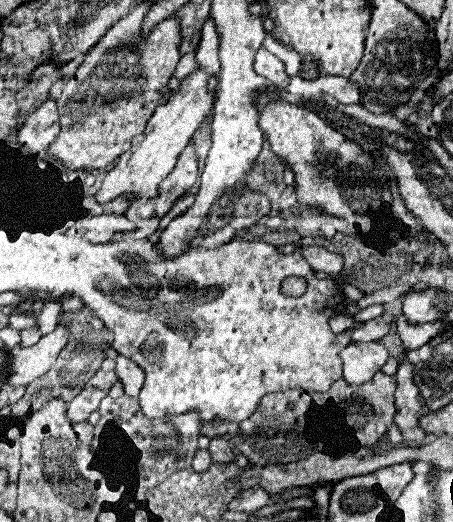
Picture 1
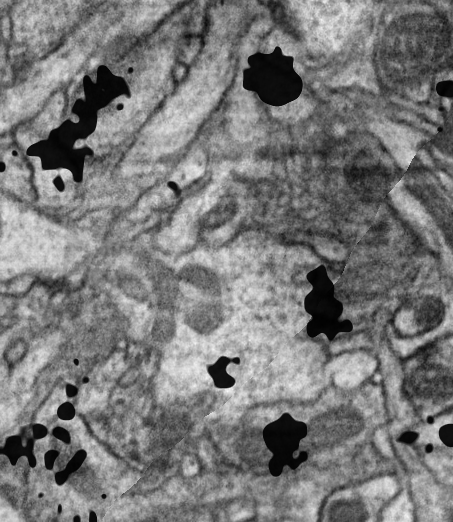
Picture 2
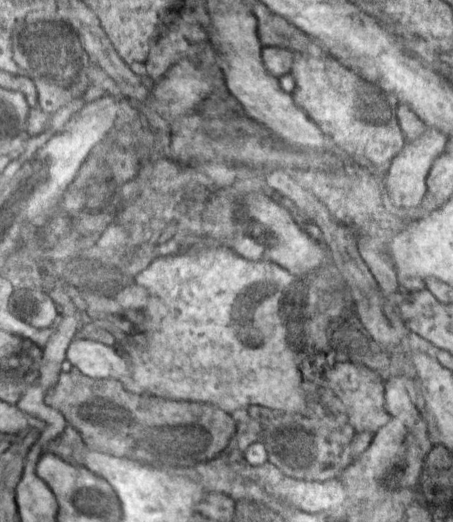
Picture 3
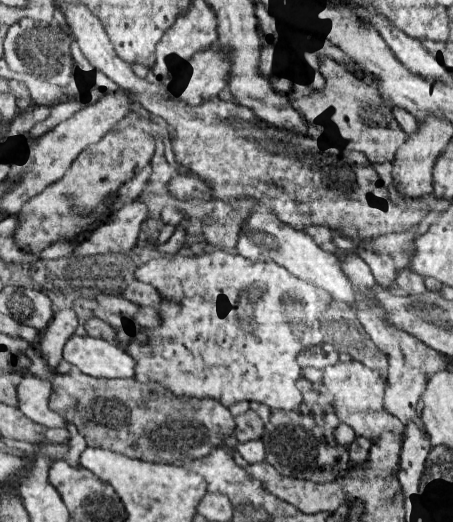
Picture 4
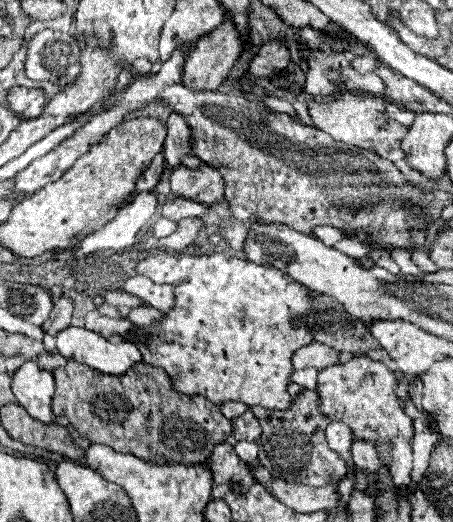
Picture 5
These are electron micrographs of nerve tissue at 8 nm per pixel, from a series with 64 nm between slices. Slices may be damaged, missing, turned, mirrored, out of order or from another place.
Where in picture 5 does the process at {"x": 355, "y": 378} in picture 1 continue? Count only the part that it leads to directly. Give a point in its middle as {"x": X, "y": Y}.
{"x": 94, "y": 350}

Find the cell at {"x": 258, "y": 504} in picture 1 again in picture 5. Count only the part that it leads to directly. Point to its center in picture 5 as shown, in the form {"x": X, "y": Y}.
{"x": 217, "y": 513}

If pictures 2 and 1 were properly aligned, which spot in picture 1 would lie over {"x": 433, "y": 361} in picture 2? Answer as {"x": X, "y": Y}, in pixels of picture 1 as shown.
{"x": 443, "y": 350}

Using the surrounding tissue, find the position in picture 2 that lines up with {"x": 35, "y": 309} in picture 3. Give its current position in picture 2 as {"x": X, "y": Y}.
{"x": 415, "y": 318}

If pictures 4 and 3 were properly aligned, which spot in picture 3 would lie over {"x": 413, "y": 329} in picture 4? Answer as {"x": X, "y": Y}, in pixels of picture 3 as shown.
{"x": 415, "y": 326}

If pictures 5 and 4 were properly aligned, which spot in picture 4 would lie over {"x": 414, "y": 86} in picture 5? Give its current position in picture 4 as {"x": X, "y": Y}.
{"x": 417, "y": 85}

